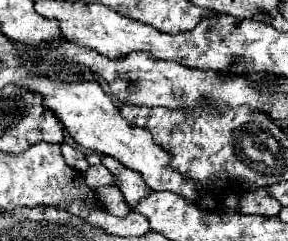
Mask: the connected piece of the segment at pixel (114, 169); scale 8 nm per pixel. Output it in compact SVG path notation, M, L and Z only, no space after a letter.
M101 157L101 163L113 173L115 177L115 183L119 187L119 191L123 193L125 201L129 205L135 205L139 203L139 199L143 195L147 195L147 191L151 191L145 183L143 183L143 177L135 171L129 171L127 167L123 167L119 161L115 161L113 157Z

